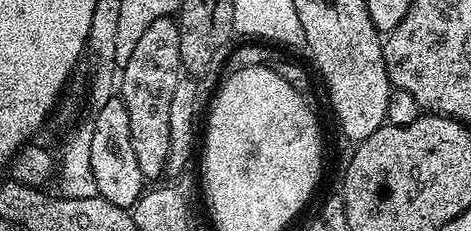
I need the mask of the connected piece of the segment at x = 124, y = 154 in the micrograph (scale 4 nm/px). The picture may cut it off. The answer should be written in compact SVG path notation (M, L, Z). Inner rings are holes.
M115 95L109 99L108 103L96 110L92 120L94 130L92 131L91 163L98 196L108 199L108 203L116 203L116 207L127 211L133 210L135 203L142 198L144 178L140 166L136 163L136 155L132 152L132 130L128 128L128 107L124 107L121 96Z

